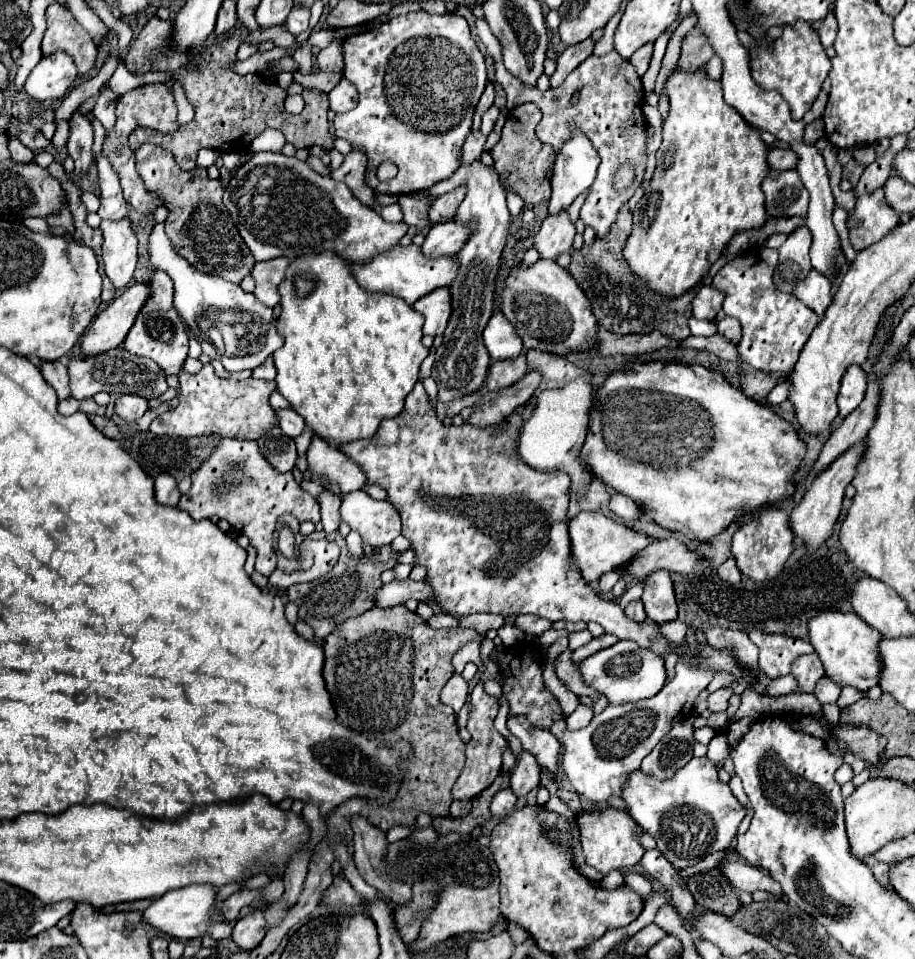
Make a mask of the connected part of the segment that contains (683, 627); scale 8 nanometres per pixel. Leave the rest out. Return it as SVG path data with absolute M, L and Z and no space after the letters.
M676 620L676 622L668 622L668 624L662 624L660 626L662 634L666 634L666 638L670 638L670 642L674 646L678 646L678 642L682 642L690 630L688 624L684 624L682 620Z

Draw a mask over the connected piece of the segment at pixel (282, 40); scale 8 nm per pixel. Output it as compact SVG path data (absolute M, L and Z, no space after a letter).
M282 26L252 31L246 38L246 41L253 44L268 40L273 41L275 46L285 49L296 44L296 36L290 34L287 28Z

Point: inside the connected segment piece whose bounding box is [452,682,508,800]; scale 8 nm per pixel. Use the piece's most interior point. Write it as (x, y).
(484, 751)

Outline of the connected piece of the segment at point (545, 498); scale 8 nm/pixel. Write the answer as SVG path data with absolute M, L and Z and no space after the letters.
M418 382L414 386L414 390L406 396L406 406L404 410L394 416L394 418L386 418L382 420L378 432L368 438L368 440L354 440L354 442L348 442L344 446L340 446L340 450L348 456L348 458L354 458L354 462L358 462L358 466L362 466L364 474L368 476L368 482L370 484L378 484L382 486L386 492L388 492L388 498L390 502L398 508L400 516L402 516L402 534L406 538L412 540L412 550L416 552L416 566L426 566L428 568L428 576L426 576L426 582L430 582L434 586L434 592L436 592L436 602L450 614L456 614L456 616L468 616L468 614L474 614L474 612L490 612L490 614L502 614L502 616L510 616L510 614L536 614L536 616L542 616L542 618L548 618L552 622L556 620L568 620L568 622L598 622L608 634L614 634L618 636L620 640L632 640L636 642L638 646L642 648L648 648L652 650L654 654L658 656L664 656L668 650L670 650L670 644L668 640L660 634L658 630L658 624L654 624L652 620L644 620L644 622L634 622L630 620L624 610L620 608L618 602L614 600L604 600L596 594L596 590L584 582L582 578L582 572L580 568L574 564L572 560L572 550L570 550L570 536L568 536L568 500L570 500L570 476L564 474L564 472L538 472L530 466L526 466L526 462L522 462L520 454L518 454L518 434L520 434L520 428L522 428L522 418L518 412L510 414L508 418L508 426L502 434L494 436L494 430L496 426L488 428L488 430L478 430L470 424L462 424L460 428L456 426L444 426L436 414L434 414L434 408L430 406L430 398L426 396L424 392L424 386L422 382Z

